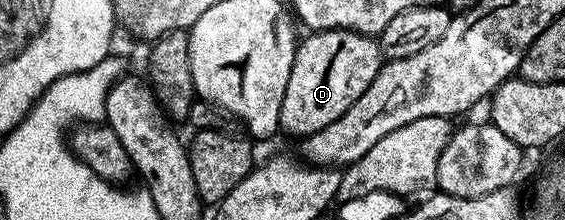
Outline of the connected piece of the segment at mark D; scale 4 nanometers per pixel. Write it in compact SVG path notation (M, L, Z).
M318 30L307 35L309 38L299 43L294 56L294 64L290 68L290 80L286 80L286 96L282 96L282 112L280 113L280 130L293 134L297 140L303 140L309 134L322 132L326 124L334 124L338 116L370 88L374 76L378 76L382 65L380 43L375 37L356 34L353 30Z

